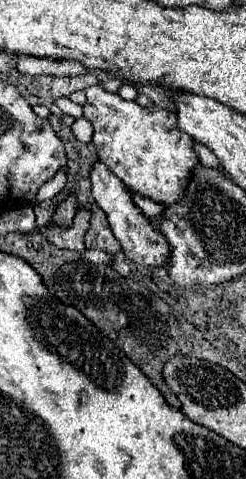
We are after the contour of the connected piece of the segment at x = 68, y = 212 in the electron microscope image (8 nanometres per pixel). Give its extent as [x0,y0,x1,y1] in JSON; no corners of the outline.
[53,194,80,228]

